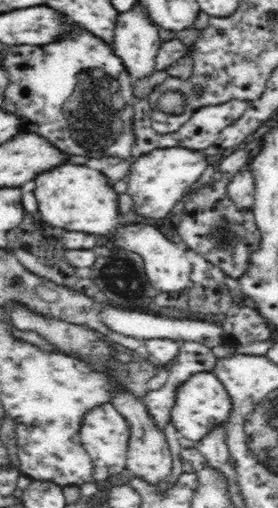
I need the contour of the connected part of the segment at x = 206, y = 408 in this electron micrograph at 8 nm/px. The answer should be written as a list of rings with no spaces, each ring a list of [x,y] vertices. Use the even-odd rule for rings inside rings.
[[[197,373],[197,375],[191,375],[187,381],[183,381],[177,389],[175,407],[171,409],[171,421],[180,437],[195,443],[201,441],[217,425],[223,423],[224,426],[229,421],[231,411],[233,411],[231,397],[219,378],[213,373]]]

